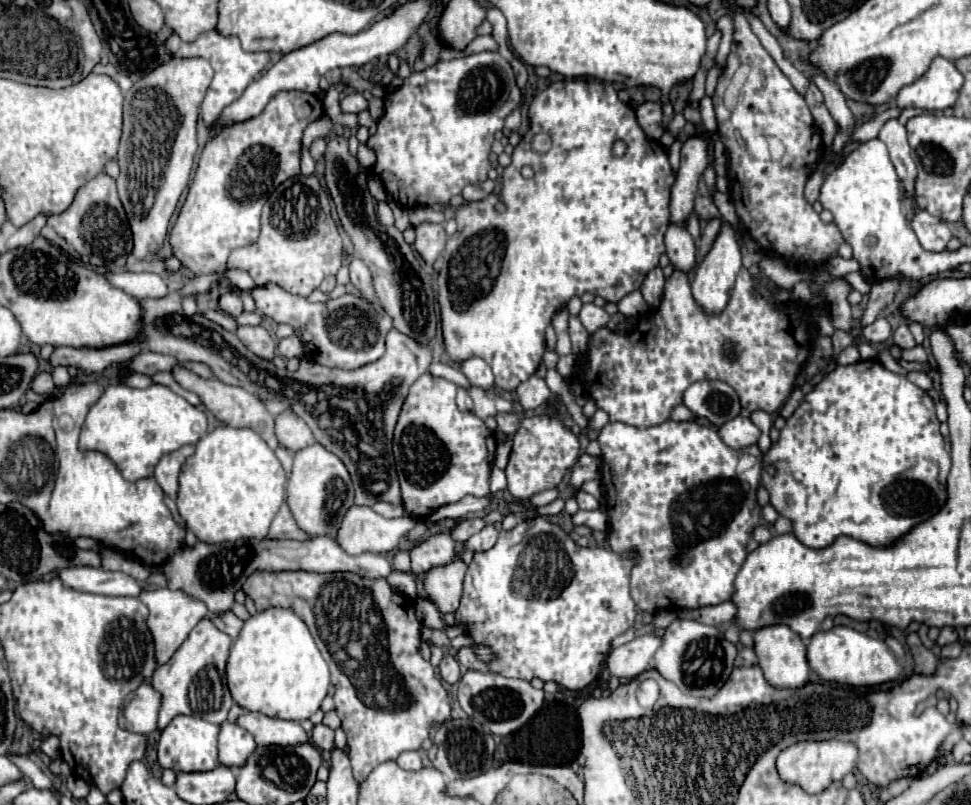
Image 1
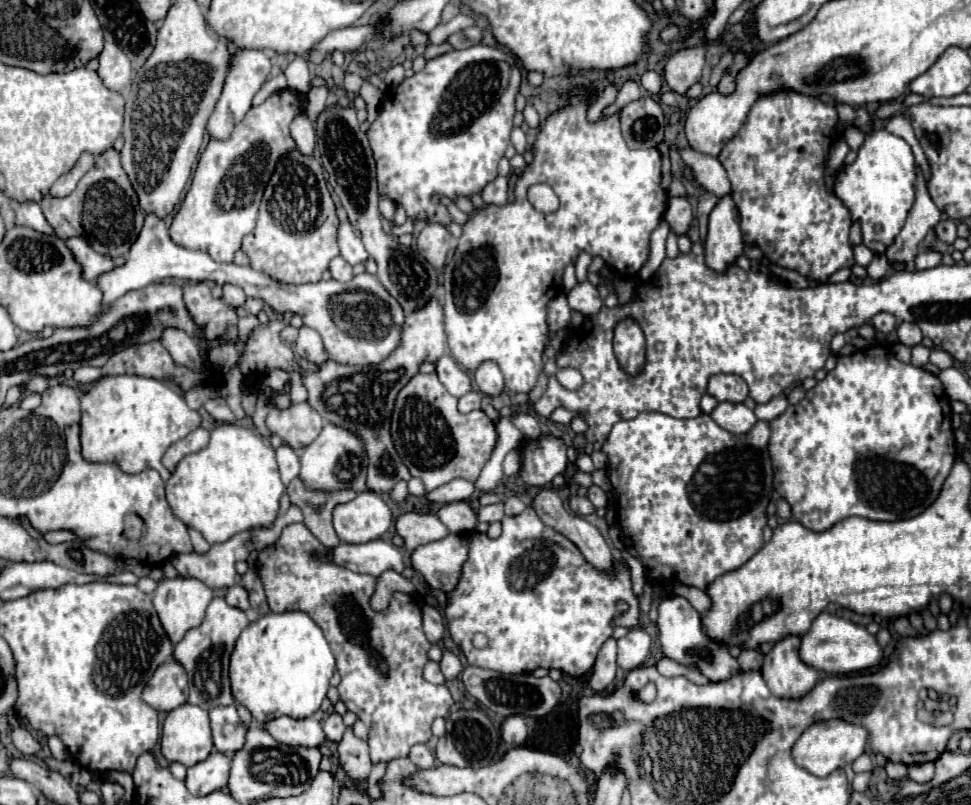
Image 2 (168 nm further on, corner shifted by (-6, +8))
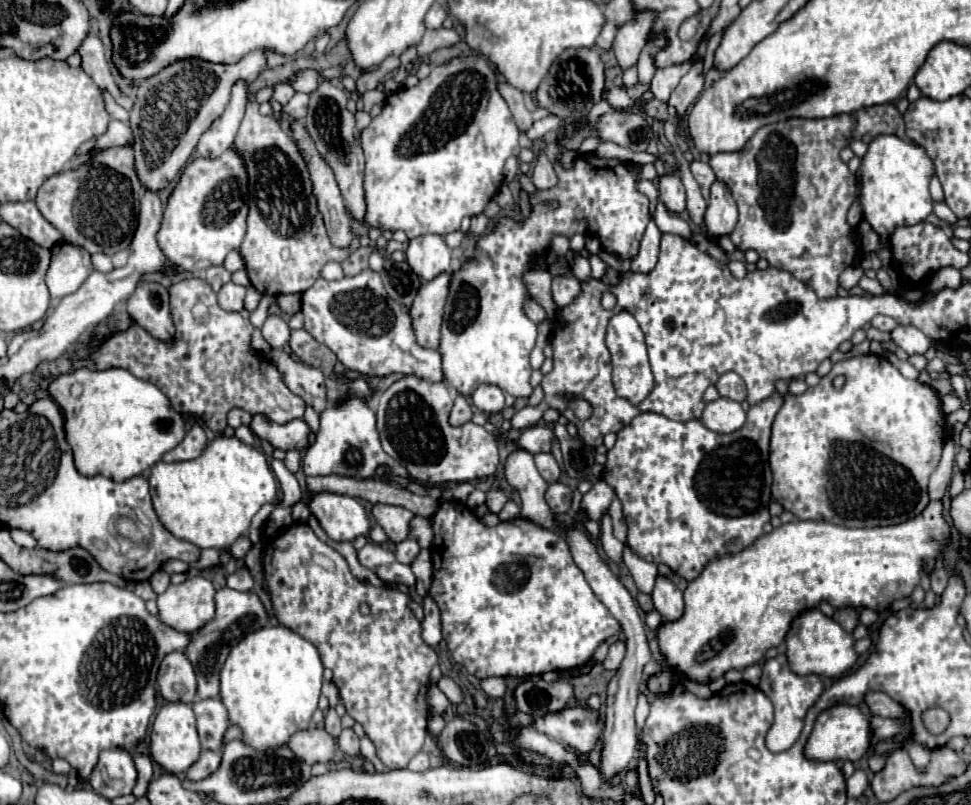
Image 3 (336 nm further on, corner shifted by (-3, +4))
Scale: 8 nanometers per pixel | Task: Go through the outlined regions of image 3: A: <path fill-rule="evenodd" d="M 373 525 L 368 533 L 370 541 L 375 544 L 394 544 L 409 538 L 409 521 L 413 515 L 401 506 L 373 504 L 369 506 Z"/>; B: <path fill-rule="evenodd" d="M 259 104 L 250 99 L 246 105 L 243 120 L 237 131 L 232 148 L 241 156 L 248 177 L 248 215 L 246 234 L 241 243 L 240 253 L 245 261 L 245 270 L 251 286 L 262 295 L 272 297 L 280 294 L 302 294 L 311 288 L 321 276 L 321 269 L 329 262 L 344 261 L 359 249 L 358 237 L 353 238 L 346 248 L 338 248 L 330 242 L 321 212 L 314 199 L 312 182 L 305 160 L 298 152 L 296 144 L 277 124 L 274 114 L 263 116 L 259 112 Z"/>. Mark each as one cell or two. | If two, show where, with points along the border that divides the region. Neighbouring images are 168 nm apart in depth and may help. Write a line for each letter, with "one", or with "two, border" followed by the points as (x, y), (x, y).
A: two, border (373, 523), (375, 522), (384, 531), (389, 542)
B: one

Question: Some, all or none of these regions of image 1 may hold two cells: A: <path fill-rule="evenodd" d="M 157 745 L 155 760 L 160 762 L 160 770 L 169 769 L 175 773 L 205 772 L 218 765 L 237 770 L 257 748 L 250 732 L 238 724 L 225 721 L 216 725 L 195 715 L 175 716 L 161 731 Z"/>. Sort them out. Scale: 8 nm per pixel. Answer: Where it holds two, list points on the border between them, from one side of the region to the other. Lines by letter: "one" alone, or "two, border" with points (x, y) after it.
A: two, border (219, 725), (219, 732), (217, 734), (217, 762), (219, 764)

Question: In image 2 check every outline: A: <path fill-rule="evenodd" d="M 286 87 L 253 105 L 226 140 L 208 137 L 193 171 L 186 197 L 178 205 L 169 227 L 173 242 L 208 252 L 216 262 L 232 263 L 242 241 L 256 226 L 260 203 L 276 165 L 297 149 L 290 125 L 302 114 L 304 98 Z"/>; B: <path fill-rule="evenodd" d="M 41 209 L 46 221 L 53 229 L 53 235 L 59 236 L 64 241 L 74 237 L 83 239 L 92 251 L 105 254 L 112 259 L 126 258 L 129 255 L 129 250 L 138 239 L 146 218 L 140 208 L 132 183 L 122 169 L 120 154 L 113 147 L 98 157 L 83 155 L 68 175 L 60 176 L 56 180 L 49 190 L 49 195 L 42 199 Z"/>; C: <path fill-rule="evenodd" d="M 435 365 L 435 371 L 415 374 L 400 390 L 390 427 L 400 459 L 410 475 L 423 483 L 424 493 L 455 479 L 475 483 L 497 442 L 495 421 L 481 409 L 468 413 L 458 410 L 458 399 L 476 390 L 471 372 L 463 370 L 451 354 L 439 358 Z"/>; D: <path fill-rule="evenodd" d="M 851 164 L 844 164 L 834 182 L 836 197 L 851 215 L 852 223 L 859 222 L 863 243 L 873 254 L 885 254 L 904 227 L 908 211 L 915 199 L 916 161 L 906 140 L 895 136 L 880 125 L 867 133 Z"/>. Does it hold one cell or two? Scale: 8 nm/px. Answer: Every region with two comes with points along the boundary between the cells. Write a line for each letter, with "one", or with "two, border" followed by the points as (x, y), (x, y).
A: one
B: two, border (96, 157), (75, 187), (67, 195), (61, 197), (48, 195)
C: two, border (435, 371), (439, 381), (459, 398)
D: one

